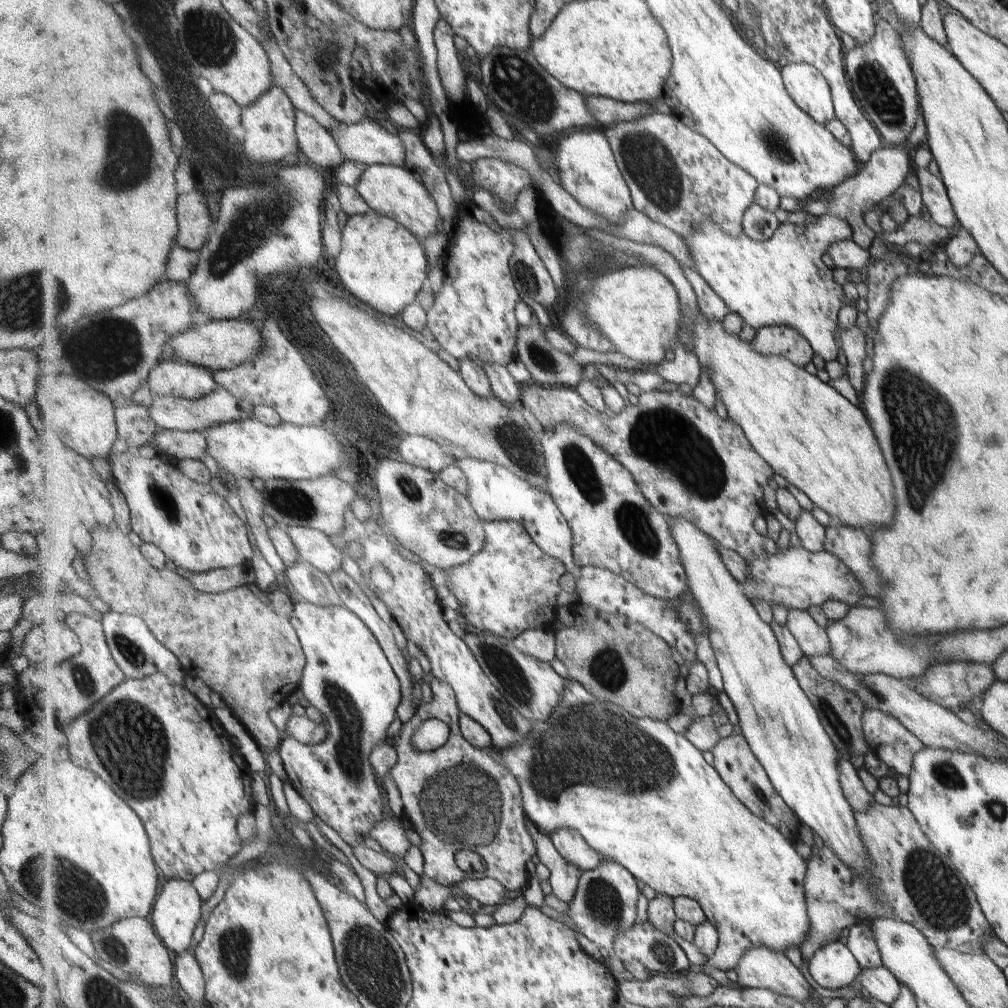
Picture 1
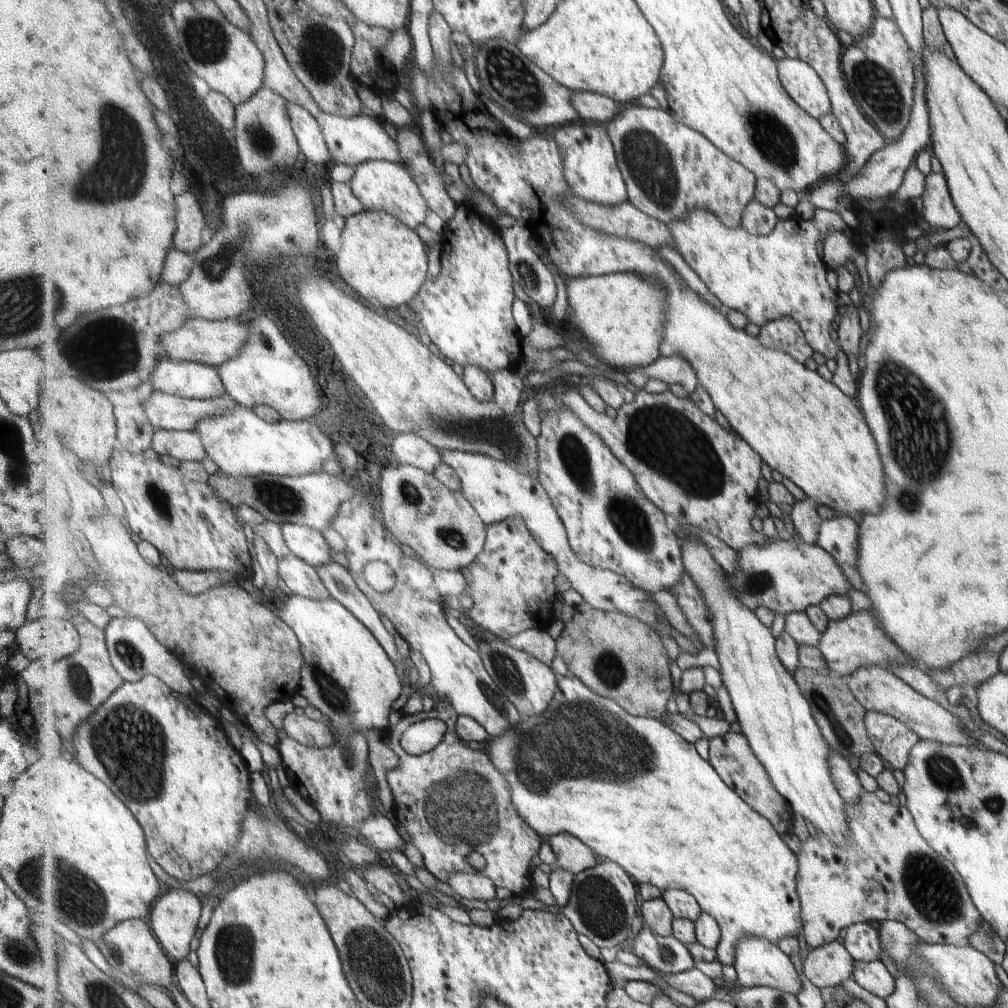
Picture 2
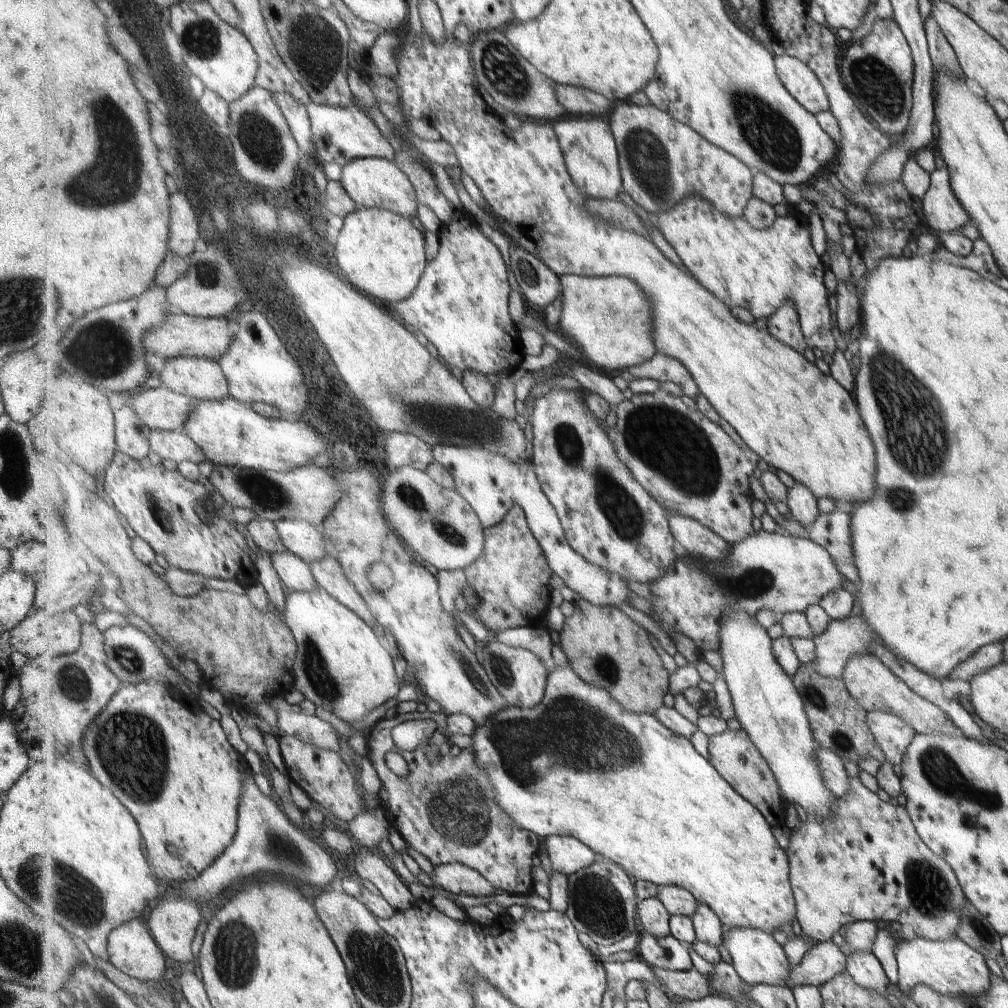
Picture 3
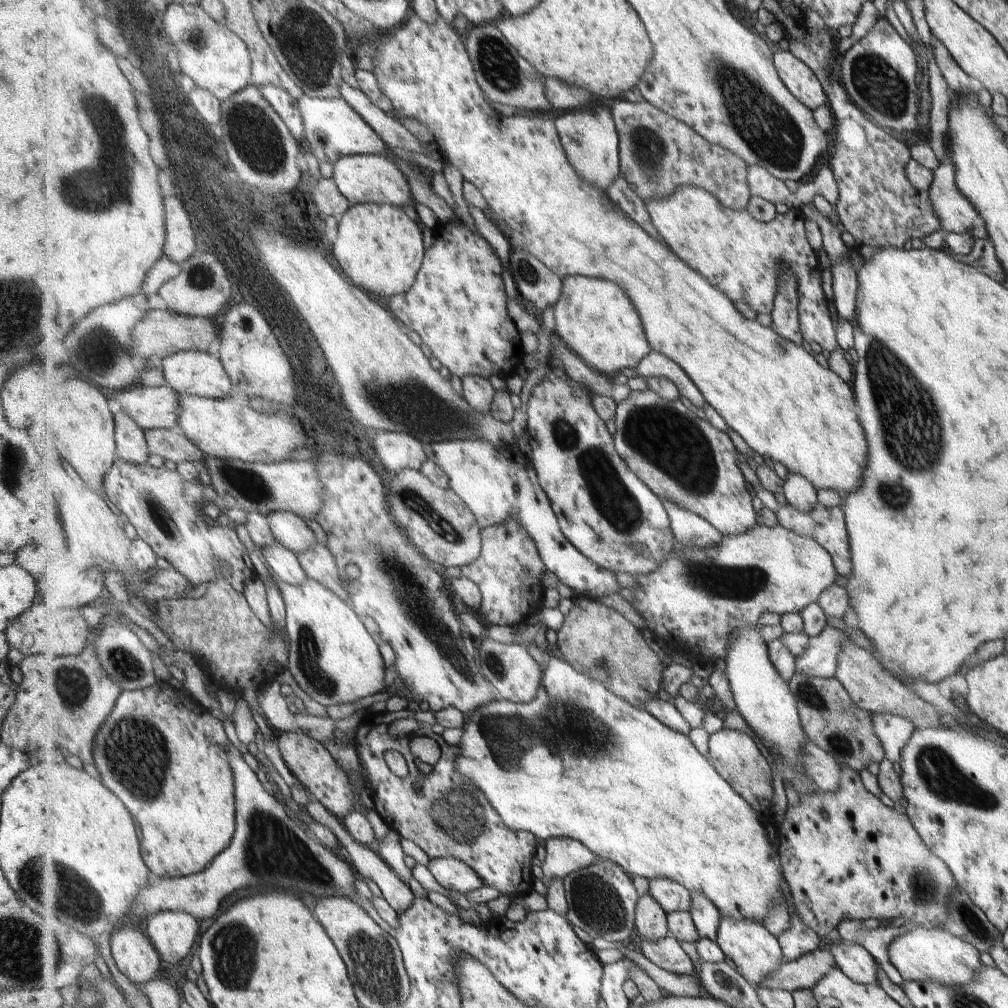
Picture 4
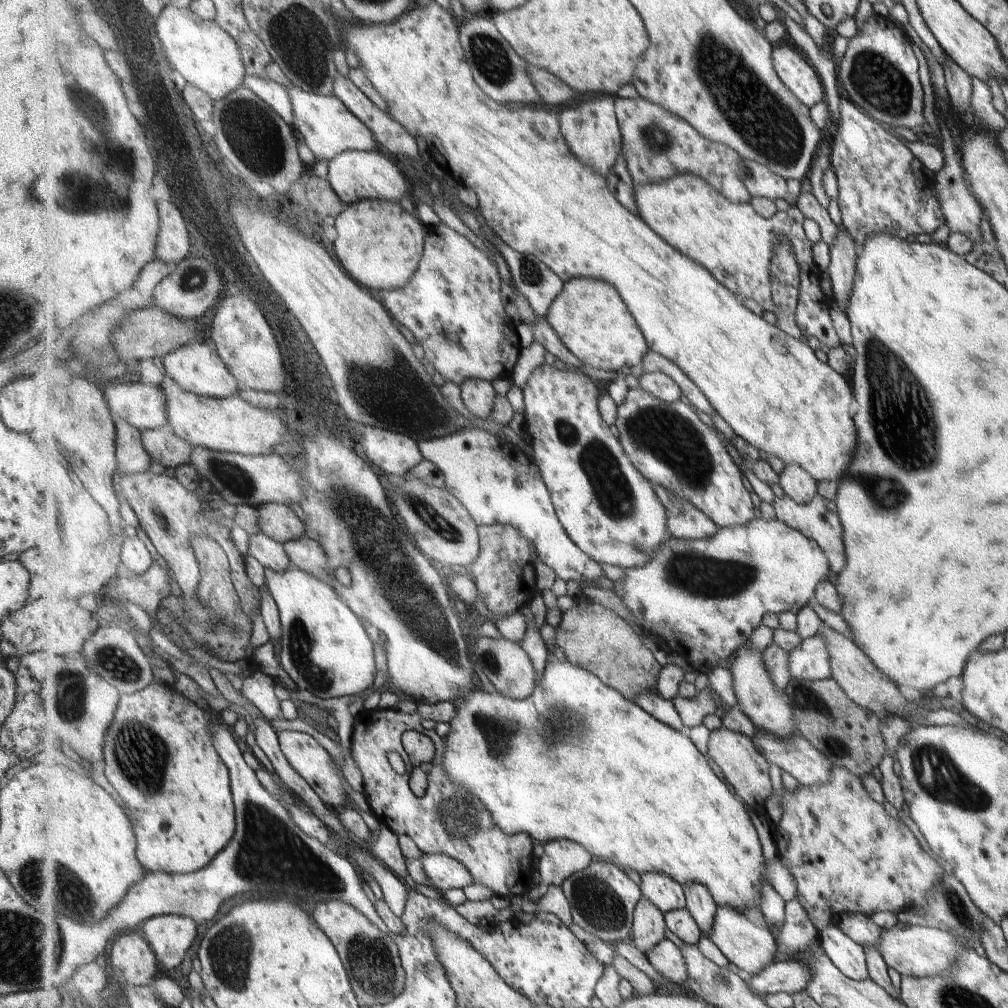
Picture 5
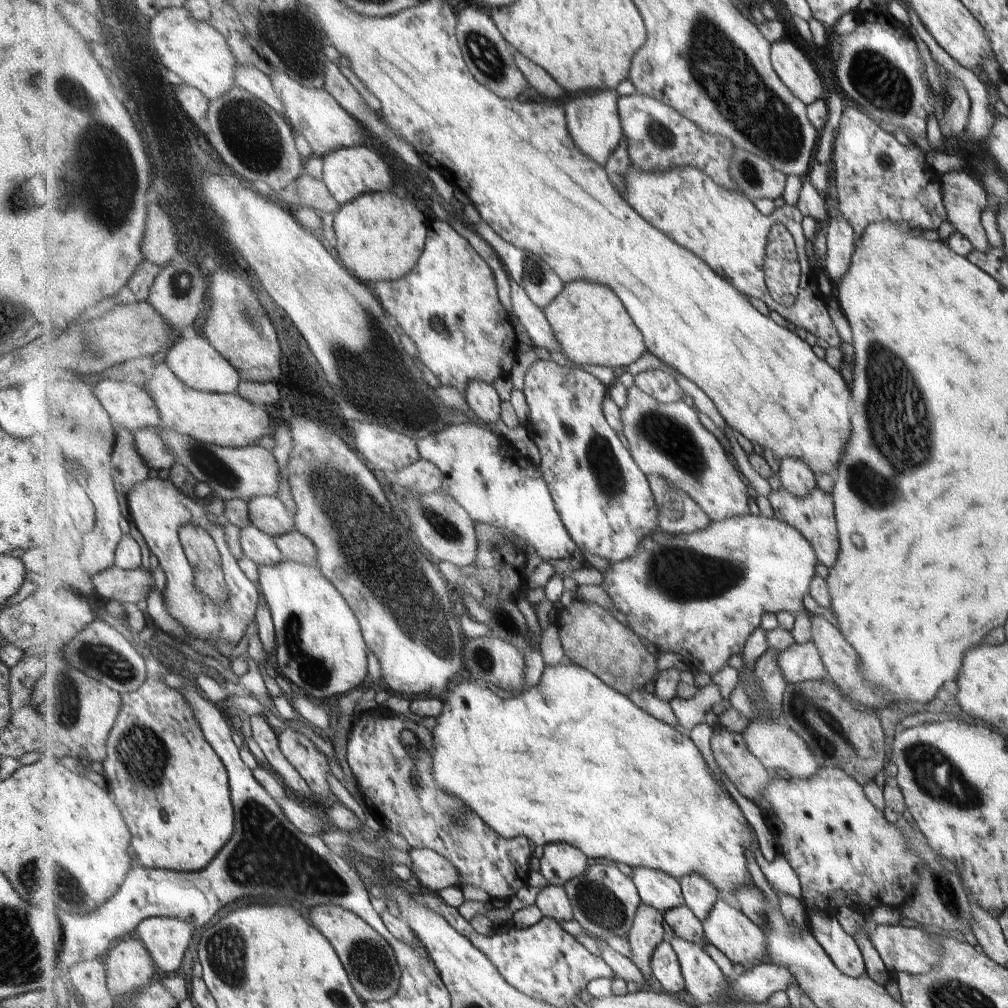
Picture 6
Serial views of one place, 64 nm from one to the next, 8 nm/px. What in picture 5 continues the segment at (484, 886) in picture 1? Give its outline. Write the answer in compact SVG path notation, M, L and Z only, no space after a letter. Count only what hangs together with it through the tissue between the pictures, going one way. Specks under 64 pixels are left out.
M422 853L419 860L435 890L443 892L451 888L461 889L475 883L467 868L449 856Z

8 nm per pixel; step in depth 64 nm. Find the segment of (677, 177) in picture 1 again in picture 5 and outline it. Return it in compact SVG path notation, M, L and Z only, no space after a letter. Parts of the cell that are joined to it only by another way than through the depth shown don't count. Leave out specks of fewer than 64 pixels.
M618 98L616 114L622 131L623 158L634 183L657 183L687 173L698 175L731 201L750 202L752 197L740 179L741 156L731 146L702 136L687 120L645 99Z

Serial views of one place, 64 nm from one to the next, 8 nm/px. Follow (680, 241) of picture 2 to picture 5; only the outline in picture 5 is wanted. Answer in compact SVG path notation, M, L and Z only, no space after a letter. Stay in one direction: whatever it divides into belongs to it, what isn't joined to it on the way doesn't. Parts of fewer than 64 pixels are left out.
M695 174L678 175L657 183L637 183L635 199L642 220L649 224L681 253L691 256L707 268L726 288L741 300L754 299L763 309L774 313L777 306L772 297L770 265L774 248L783 235L795 242L795 255L802 273L800 302L796 313L798 326L805 337L813 336L827 348L839 347L841 340L833 328L829 314L829 299L821 290L817 262L813 262L814 250L805 236L805 216L797 204L785 212L777 212L773 218L761 217L750 202L731 201L709 181Z

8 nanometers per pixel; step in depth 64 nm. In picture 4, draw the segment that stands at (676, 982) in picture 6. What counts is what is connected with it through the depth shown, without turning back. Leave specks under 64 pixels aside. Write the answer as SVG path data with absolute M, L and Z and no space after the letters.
M675 936L661 938L658 942L636 941L636 944L644 956L660 968L677 975L696 974L696 966Z

